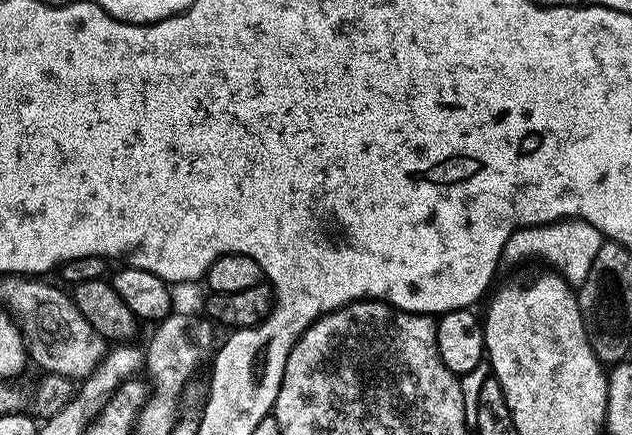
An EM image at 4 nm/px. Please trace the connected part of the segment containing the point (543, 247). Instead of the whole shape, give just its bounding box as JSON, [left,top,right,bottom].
[503,219,604,283]

